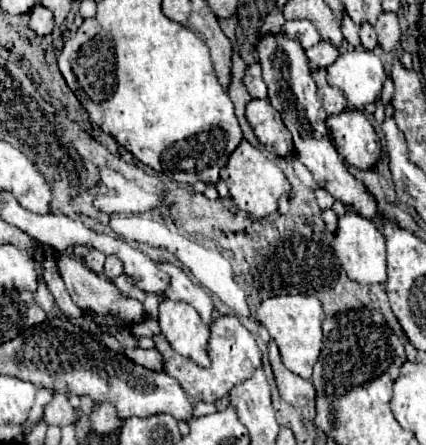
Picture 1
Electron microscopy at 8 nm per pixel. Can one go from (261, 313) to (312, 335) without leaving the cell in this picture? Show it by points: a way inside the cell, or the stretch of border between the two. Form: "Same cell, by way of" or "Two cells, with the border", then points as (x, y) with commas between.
Same cell, by way of (286, 330)

